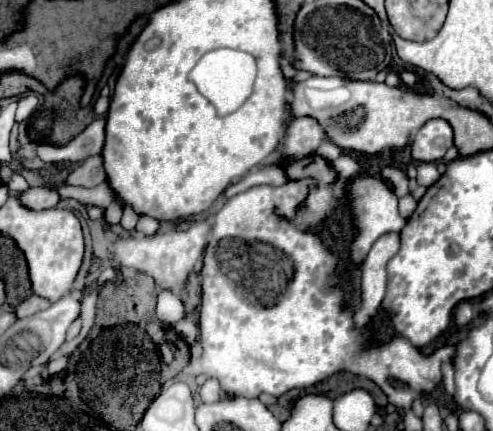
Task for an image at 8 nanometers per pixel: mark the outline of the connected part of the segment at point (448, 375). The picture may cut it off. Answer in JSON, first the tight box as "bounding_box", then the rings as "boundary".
{"bounding_box":[442,363,454,395],"boundary":[[[442,363],[442,387],[448,395],[454,393],[454,367],[452,363]]]}

